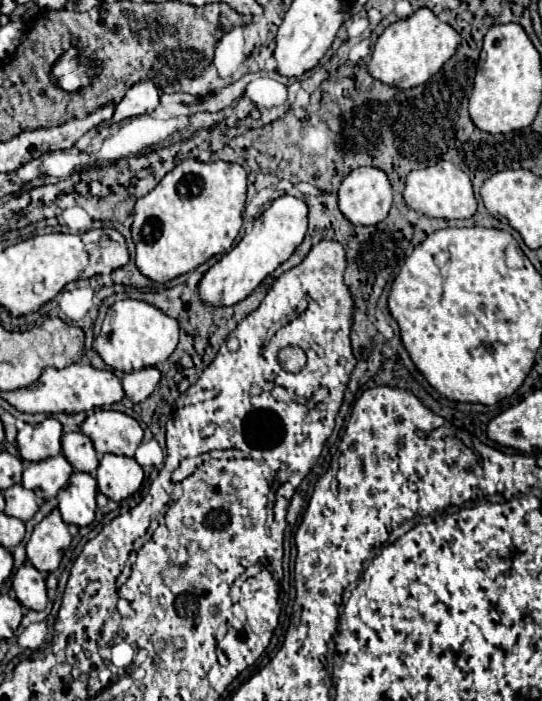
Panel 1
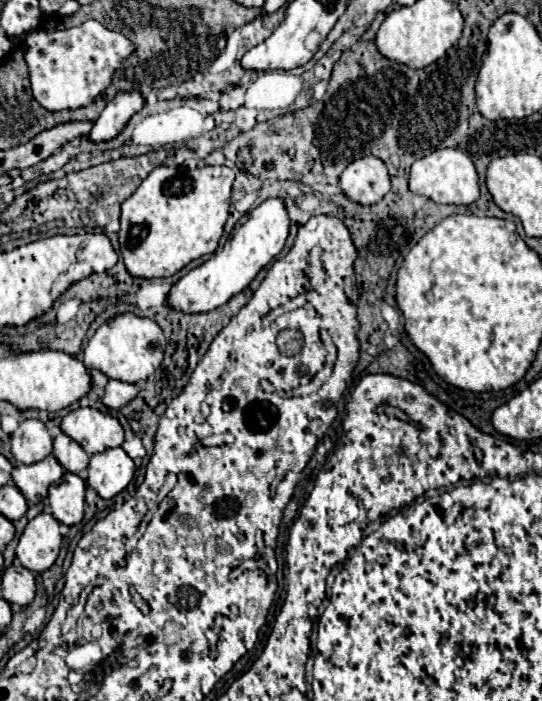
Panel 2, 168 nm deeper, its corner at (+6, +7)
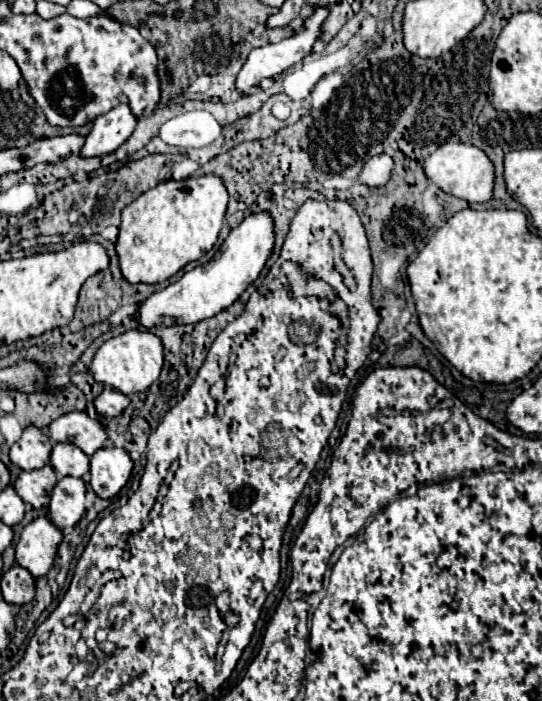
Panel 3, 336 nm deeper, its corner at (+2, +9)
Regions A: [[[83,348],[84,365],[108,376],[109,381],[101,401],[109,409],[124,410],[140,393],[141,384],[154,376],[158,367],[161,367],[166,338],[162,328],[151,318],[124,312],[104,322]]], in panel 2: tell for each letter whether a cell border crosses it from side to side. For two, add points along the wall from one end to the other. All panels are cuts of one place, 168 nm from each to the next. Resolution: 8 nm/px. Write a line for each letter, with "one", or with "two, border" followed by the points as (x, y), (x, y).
A: two, border (109, 379), (121, 379), (140, 384)

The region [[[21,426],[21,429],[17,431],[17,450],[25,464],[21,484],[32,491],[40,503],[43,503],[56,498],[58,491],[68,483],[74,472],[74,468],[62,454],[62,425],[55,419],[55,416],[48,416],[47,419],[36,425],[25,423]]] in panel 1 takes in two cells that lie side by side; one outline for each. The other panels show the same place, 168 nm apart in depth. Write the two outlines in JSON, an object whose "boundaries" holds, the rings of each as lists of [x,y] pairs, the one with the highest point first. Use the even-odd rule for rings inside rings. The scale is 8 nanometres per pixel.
{"boundaries":[[[[48,416],[41,423],[25,423],[17,431],[17,450],[24,462],[38,462],[62,454],[63,429],[55,416]]],[[[63,454],[24,464],[21,484],[32,491],[40,503],[56,498],[58,491],[68,483],[74,472]]]]}

